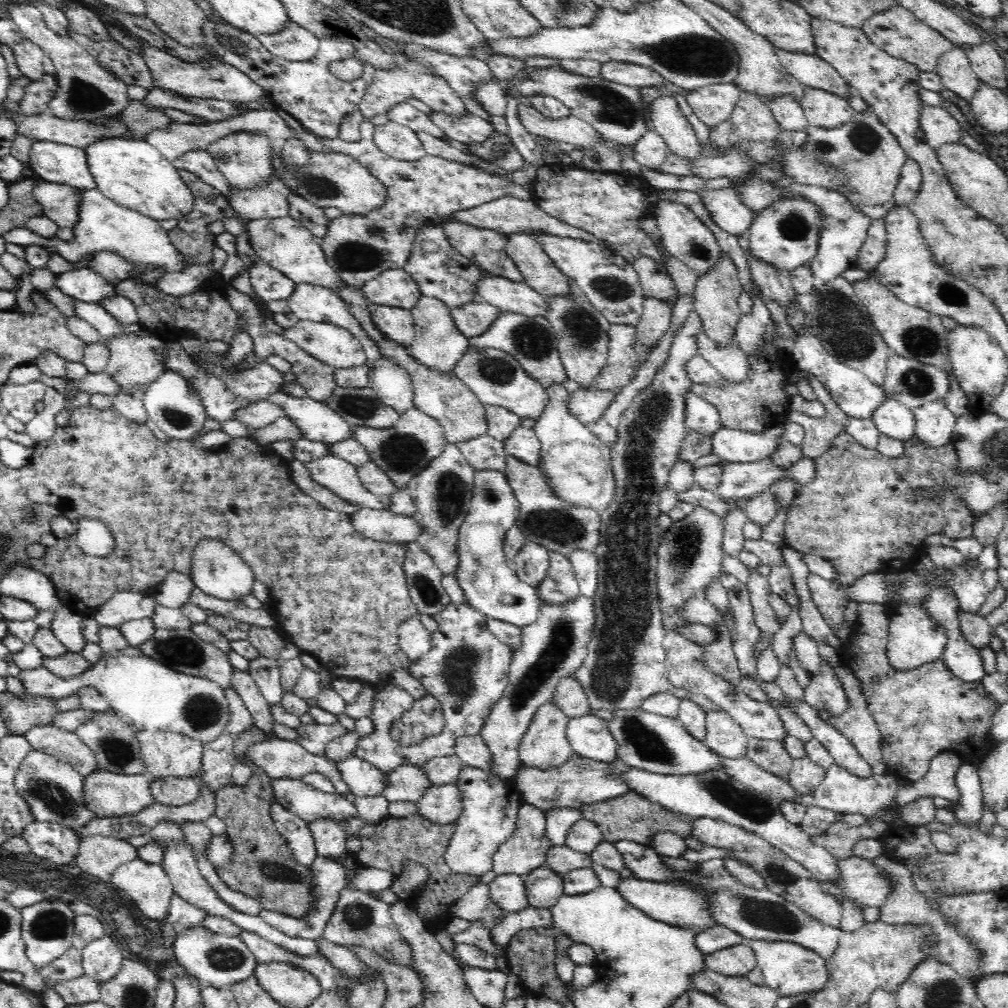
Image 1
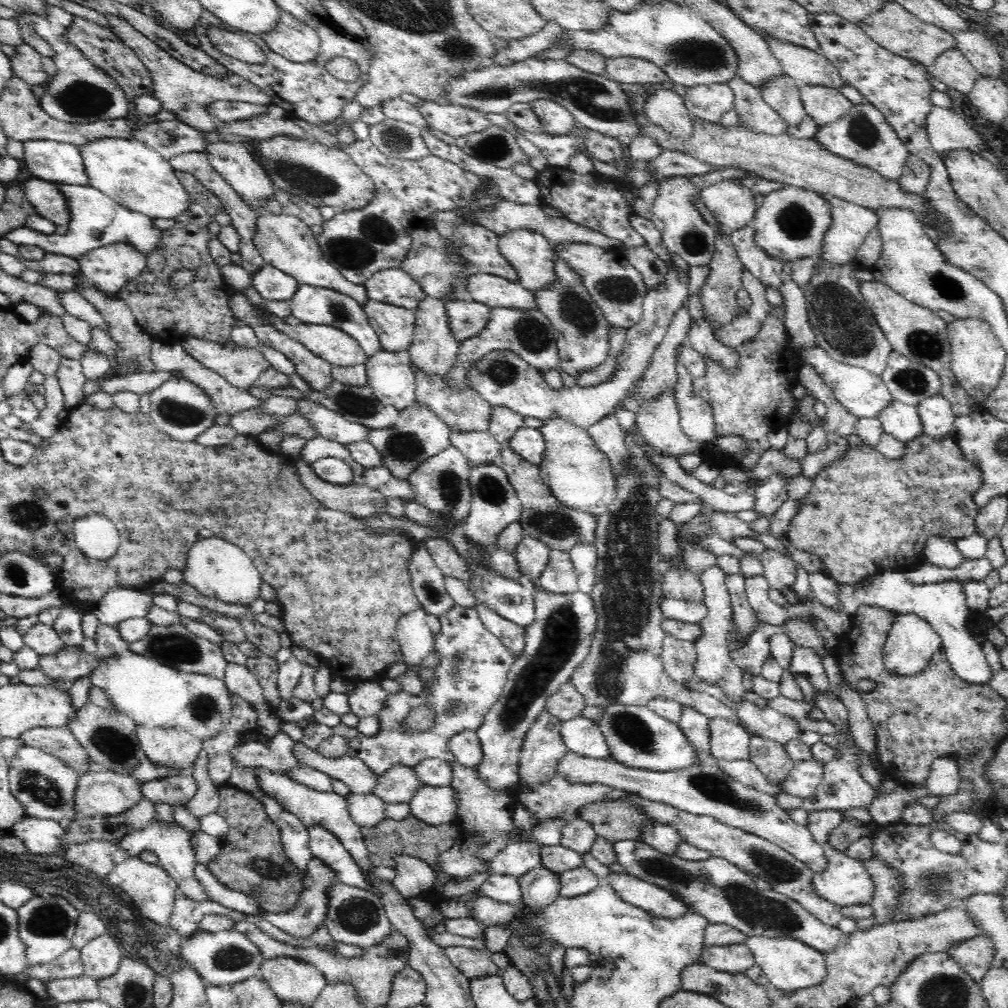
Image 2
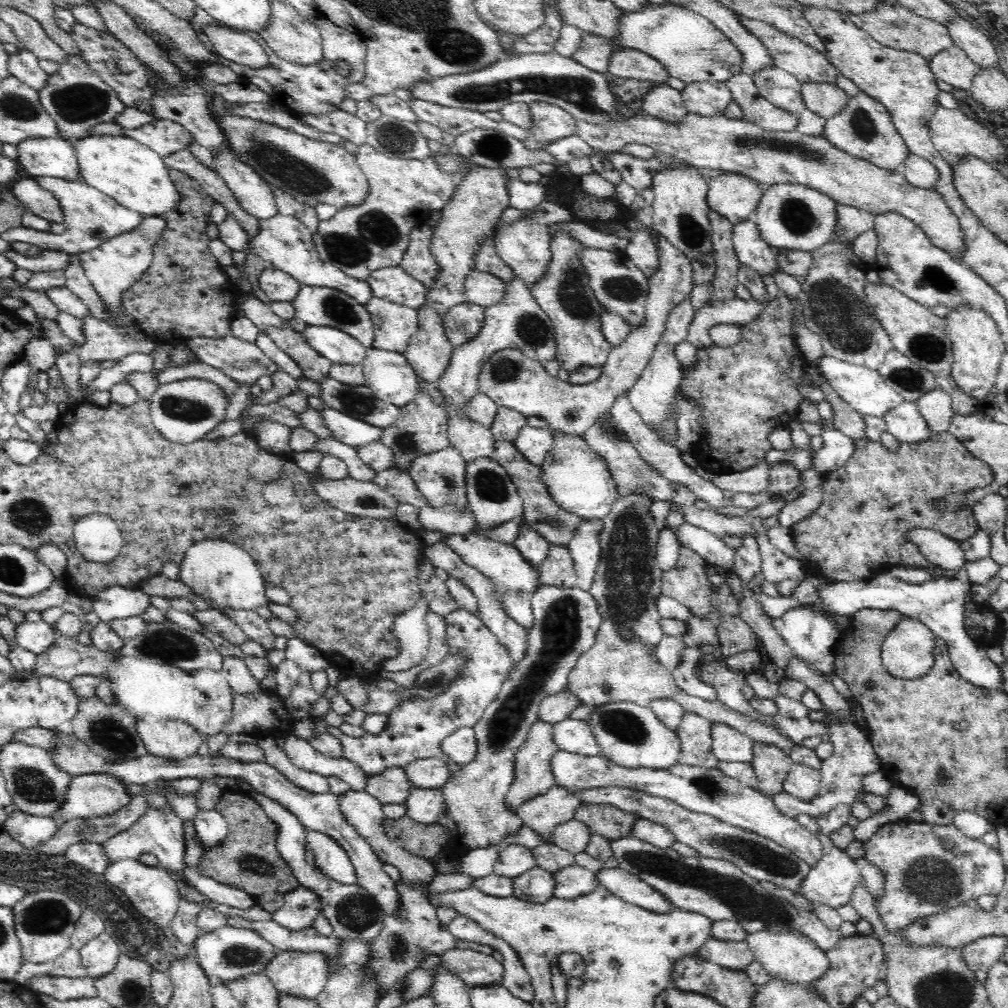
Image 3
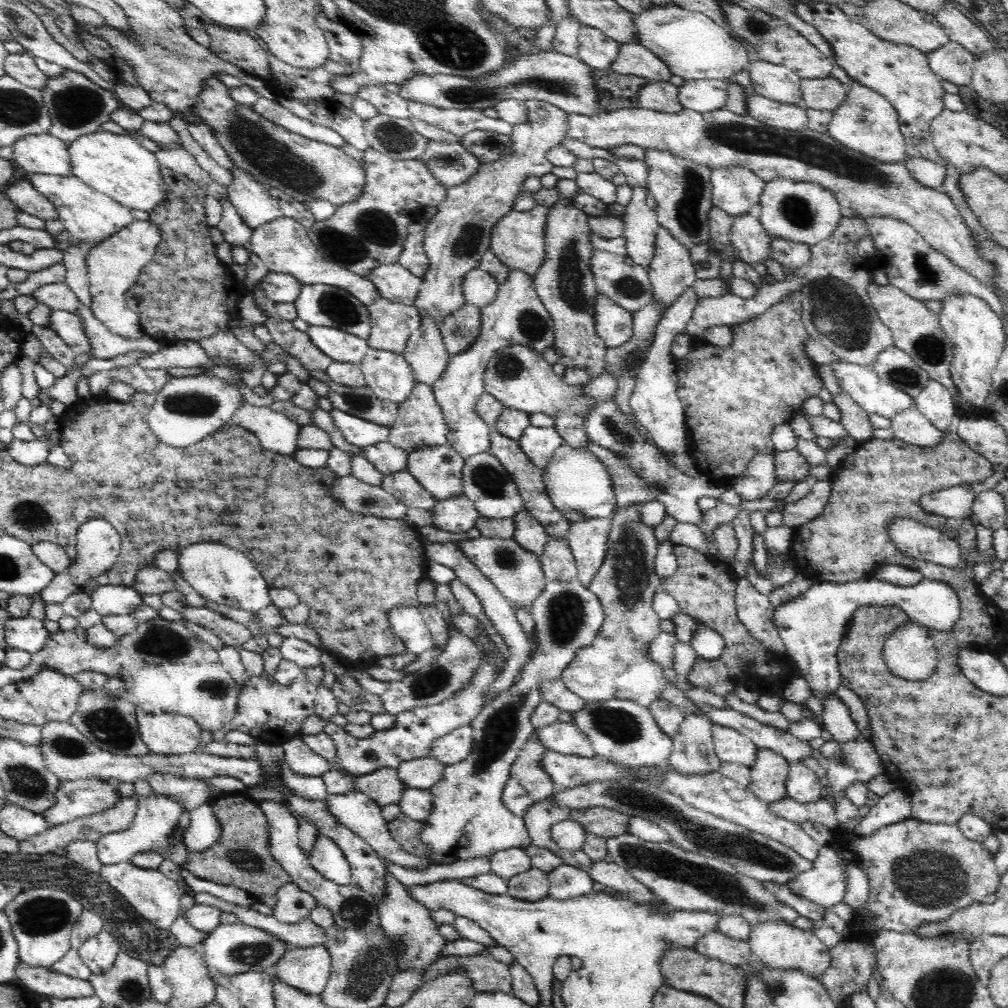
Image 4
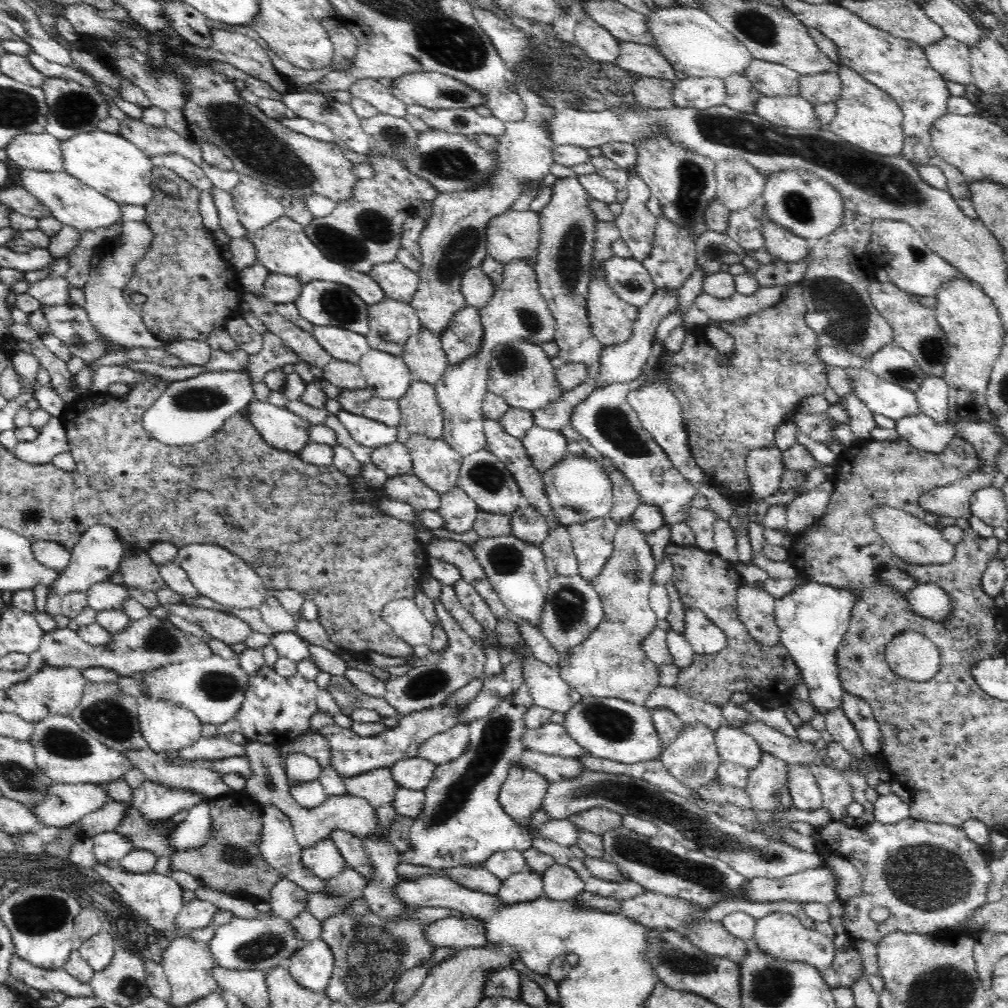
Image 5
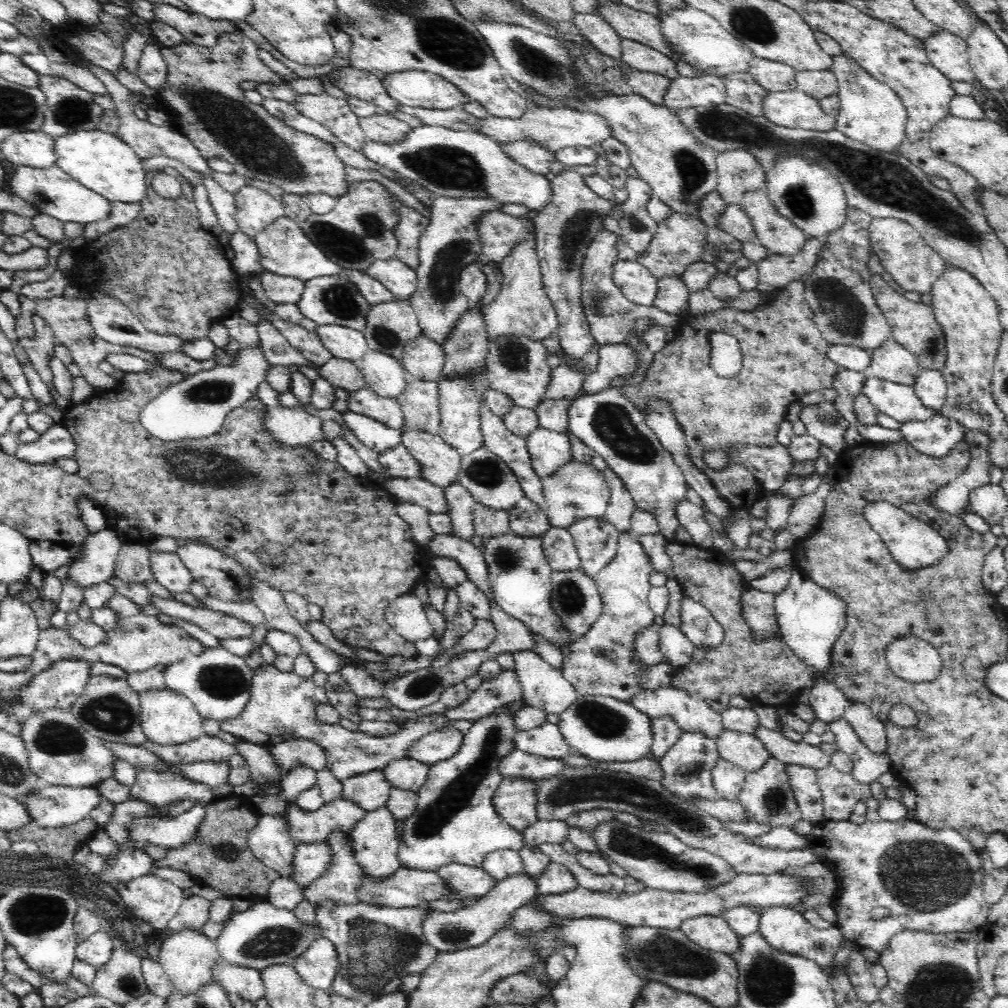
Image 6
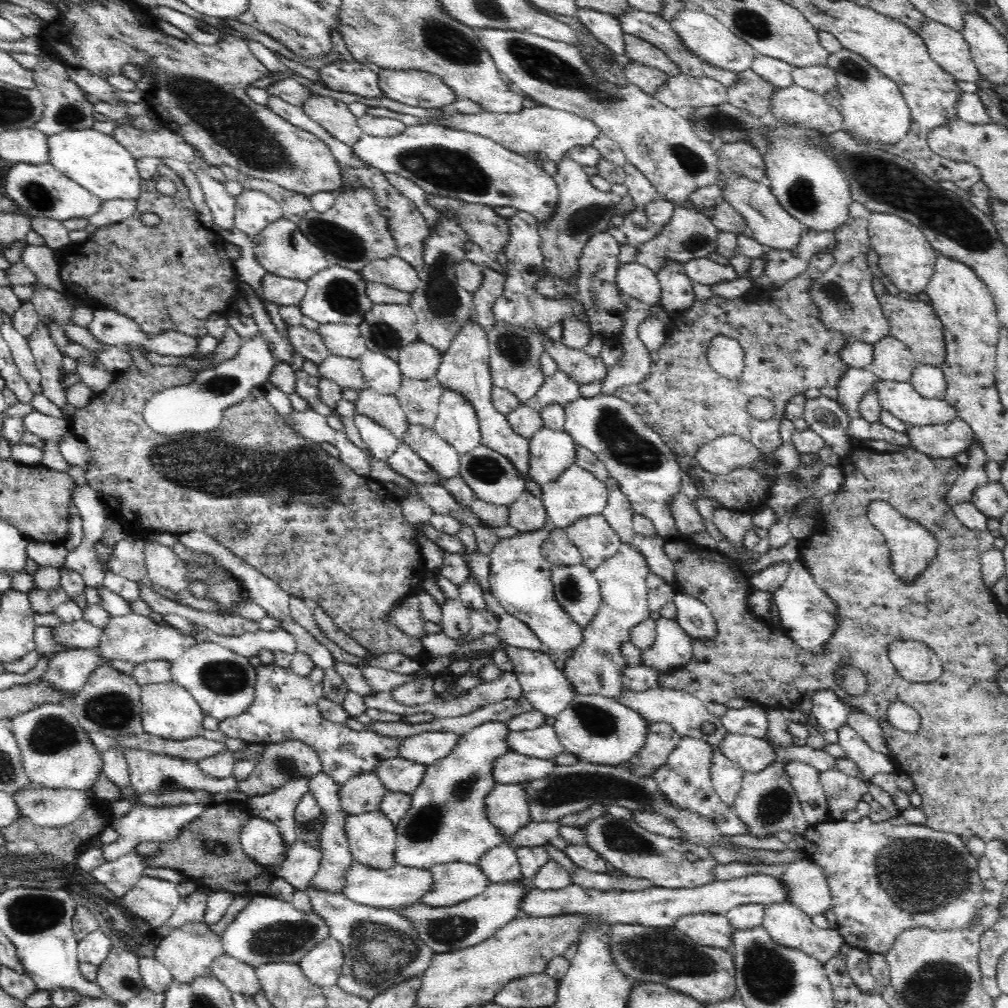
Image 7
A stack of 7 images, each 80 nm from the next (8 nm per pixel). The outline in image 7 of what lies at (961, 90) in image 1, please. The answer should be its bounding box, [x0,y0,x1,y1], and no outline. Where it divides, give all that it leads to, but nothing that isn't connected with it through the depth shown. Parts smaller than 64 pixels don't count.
[919,17,982,83]

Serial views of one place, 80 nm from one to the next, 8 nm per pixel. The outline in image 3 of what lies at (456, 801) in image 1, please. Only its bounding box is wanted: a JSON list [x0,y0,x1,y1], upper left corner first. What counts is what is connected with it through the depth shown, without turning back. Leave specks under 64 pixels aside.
[403,788,443,823]

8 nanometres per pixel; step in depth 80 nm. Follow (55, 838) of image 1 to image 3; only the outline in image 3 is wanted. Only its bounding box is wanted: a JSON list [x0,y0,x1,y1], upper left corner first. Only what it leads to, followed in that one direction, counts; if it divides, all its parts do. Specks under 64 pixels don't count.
[1,808,58,848]

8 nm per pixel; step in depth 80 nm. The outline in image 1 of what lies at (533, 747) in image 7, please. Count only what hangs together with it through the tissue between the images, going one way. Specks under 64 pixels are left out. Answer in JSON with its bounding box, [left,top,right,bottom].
[566,714,617,763]

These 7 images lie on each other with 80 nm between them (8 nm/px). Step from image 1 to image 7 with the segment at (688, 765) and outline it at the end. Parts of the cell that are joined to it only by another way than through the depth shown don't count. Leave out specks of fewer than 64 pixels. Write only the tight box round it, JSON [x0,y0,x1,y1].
[553,693,648,765]

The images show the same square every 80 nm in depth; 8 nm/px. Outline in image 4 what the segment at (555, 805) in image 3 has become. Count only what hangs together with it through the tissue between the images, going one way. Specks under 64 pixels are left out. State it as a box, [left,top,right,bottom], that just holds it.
[524,797,583,869]

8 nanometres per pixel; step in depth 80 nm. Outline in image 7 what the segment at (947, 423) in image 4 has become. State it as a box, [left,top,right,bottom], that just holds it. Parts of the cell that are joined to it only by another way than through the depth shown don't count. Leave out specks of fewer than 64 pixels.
[910,363,947,398]

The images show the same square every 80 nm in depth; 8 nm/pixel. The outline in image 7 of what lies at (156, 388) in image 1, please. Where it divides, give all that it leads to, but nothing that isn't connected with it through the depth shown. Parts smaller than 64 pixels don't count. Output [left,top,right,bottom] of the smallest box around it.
[144,333,277,436]

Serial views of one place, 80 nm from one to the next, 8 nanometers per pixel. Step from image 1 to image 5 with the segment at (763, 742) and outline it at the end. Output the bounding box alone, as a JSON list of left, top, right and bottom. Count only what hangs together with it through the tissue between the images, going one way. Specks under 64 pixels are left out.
[745,752,795,812]

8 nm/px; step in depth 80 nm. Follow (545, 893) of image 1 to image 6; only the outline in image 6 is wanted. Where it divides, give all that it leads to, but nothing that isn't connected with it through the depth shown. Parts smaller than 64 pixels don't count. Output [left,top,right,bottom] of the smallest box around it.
[422,872,538,953]

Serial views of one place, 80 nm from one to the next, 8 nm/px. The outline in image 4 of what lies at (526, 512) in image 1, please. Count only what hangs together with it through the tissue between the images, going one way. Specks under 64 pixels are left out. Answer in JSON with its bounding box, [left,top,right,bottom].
[489,424,570,537]

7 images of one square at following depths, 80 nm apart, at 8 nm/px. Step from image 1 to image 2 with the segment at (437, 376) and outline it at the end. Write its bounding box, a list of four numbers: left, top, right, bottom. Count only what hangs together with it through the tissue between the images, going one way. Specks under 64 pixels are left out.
[409,363,493,432]

